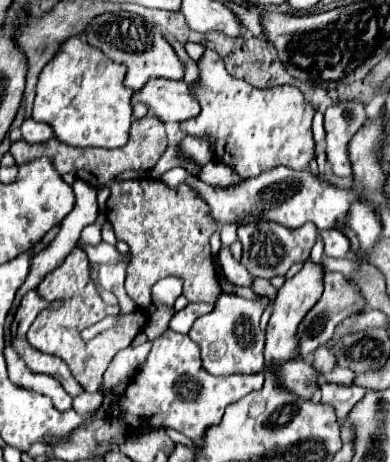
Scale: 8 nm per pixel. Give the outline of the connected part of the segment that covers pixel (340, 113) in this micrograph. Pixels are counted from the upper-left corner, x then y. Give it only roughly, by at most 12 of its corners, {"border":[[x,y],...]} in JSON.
{"border":[[364,104],[324,112],[326,156],[336,176],[350,176],[346,146],[366,124]]}

